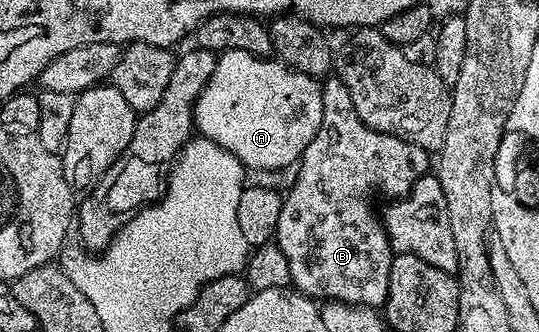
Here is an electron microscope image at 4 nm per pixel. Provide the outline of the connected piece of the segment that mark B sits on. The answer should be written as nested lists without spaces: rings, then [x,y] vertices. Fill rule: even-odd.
[[[326,78],[321,81],[321,85],[324,110],[320,118],[320,130],[316,130],[316,138],[312,138],[312,142],[308,142],[302,159],[296,165],[298,173],[294,176],[294,185],[288,190],[285,189],[282,209],[280,210],[280,222],[276,233],[276,243],[280,246],[280,250],[284,250],[284,258],[288,258],[291,285],[301,292],[303,296],[309,296],[318,302],[339,300],[345,304],[359,304],[365,308],[381,309],[388,298],[388,278],[390,277],[392,262],[396,253],[390,247],[390,239],[386,233],[385,223],[380,219],[379,213],[378,216],[374,213],[374,208],[370,205],[370,199],[377,192],[383,192],[386,198],[407,196],[410,193],[410,188],[414,185],[414,181],[419,180],[420,177],[427,175],[431,171],[432,156],[426,149],[410,144],[406,140],[401,140],[398,136],[389,136],[383,132],[373,132],[360,118],[360,114],[356,114],[356,106],[352,106],[352,94],[348,94],[348,86],[344,86],[344,82],[340,82],[336,78]]]

